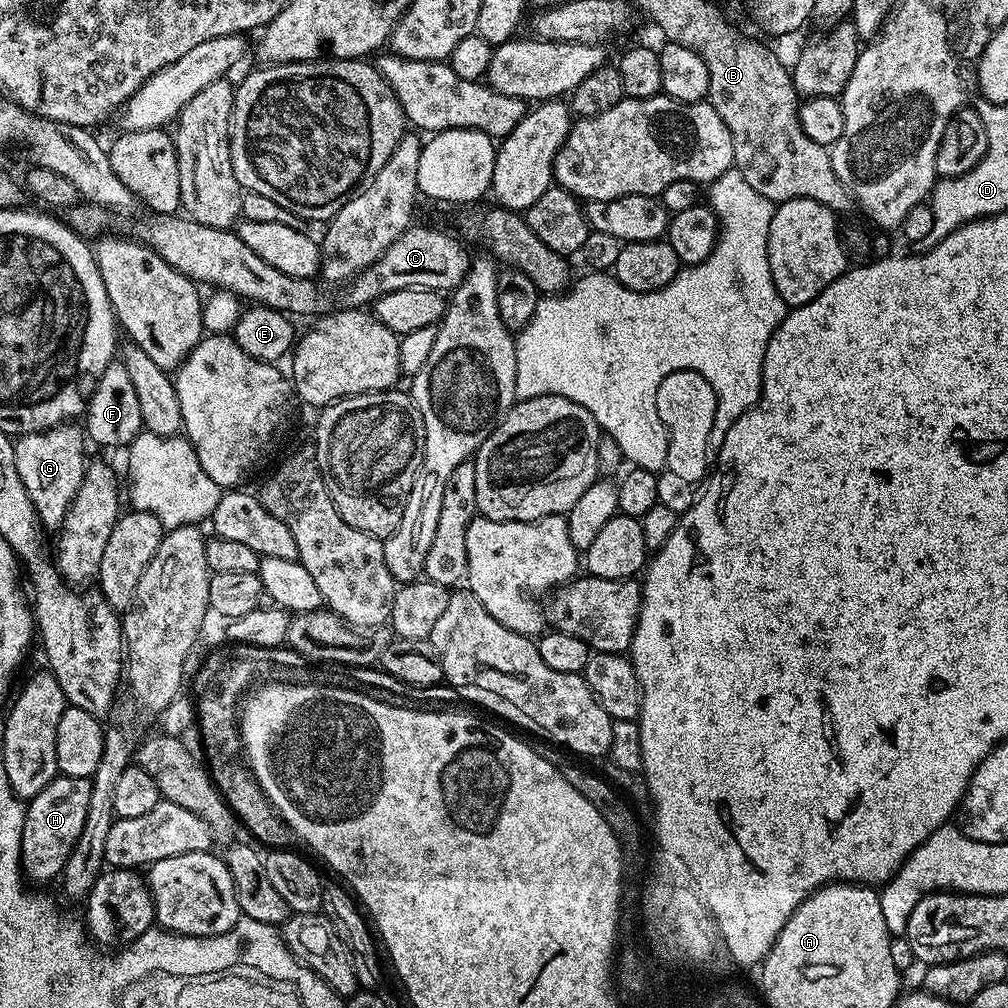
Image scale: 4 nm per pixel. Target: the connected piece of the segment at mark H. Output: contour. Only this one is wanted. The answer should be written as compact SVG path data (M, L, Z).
M57 774L33 800L27 801L22 826L20 867L29 881L55 881L61 875L79 835L82 834L86 810L90 810L91 794L91 779Z

